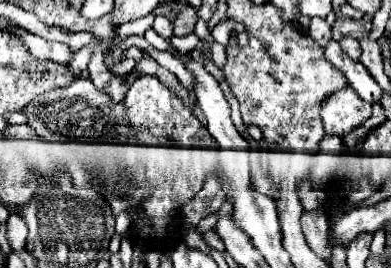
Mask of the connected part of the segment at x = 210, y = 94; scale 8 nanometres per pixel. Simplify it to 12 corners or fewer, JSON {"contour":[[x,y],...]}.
{"contour":[[175,52],[193,74],[209,134],[221,148],[247,150],[219,82],[191,54]]}

